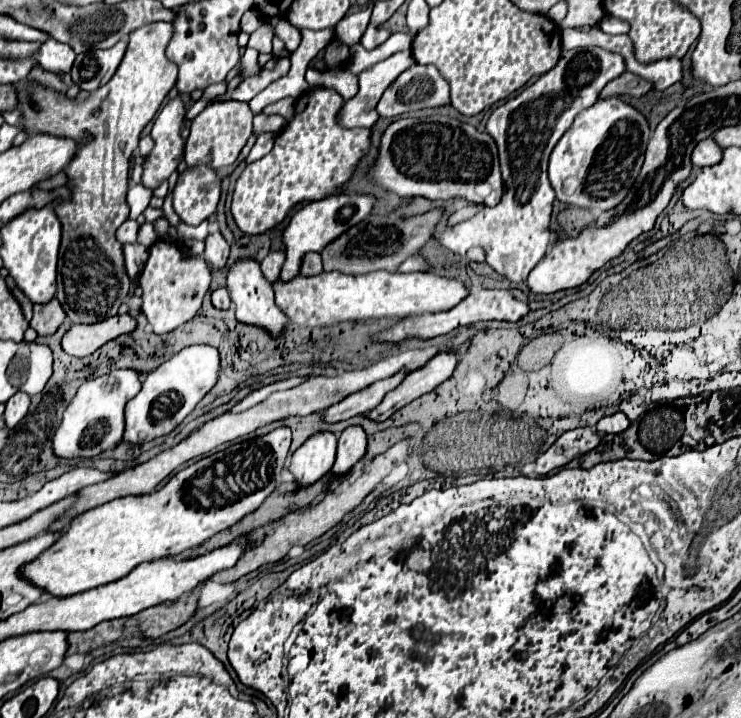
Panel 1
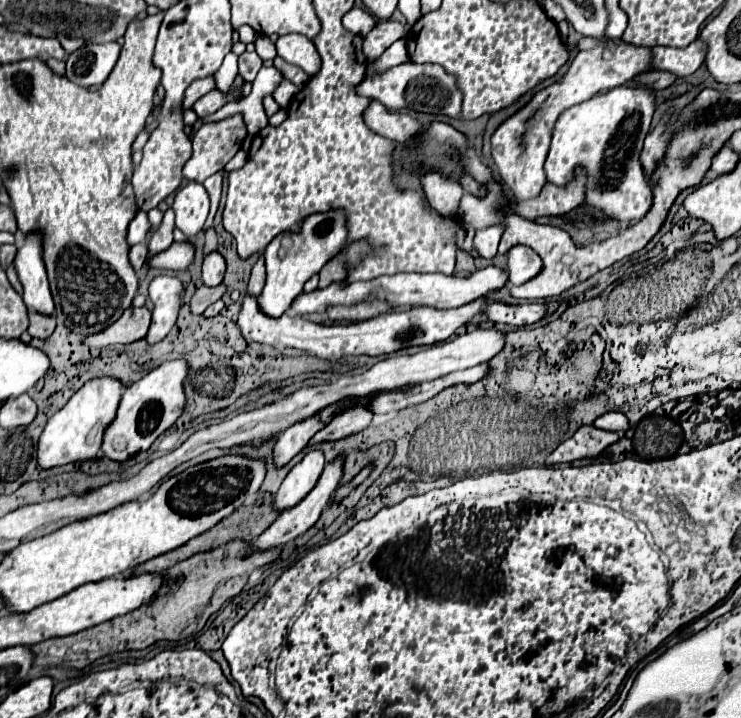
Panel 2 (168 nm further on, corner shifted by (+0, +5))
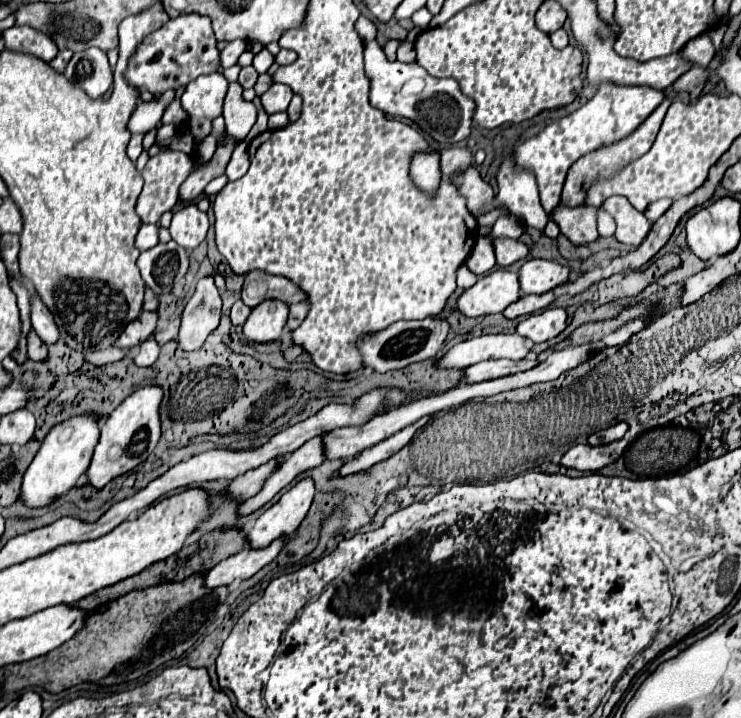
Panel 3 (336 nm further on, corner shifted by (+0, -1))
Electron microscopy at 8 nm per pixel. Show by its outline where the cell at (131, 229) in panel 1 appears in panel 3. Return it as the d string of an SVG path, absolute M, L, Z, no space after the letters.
M142 225L136 235L136 247L140 251L146 251L156 245L158 245L158 225Z

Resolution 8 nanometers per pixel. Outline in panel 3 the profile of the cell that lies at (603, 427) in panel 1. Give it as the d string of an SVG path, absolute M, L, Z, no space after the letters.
M616 423L614 427L608 427L608 429L604 429L604 431L598 431L598 433L590 435L590 437L588 437L588 443L590 443L592 447L604 445L604 443L612 443L612 441L622 439L626 431L628 431L628 425L626 425L626 423Z

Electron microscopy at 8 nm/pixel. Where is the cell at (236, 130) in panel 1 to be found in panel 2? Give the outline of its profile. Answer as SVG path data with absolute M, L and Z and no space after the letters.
M242 113L222 121L204 123L192 137L192 157L186 161L182 173L188 181L204 181L220 171L242 147L246 125Z

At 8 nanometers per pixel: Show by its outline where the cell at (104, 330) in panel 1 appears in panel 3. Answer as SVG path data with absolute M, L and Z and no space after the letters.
M142 311L142 315L124 329L124 333L116 341L116 345L118 347L136 347L136 345L140 345L142 341L146 341L154 333L156 323L158 323L158 315L156 313Z

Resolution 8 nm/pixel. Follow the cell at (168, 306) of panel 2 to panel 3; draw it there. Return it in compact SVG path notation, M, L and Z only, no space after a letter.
M150 337L148 341L144 341L134 357L134 363L138 367L150 367L156 359L158 359L158 353L160 353L160 347L154 343L154 339Z

